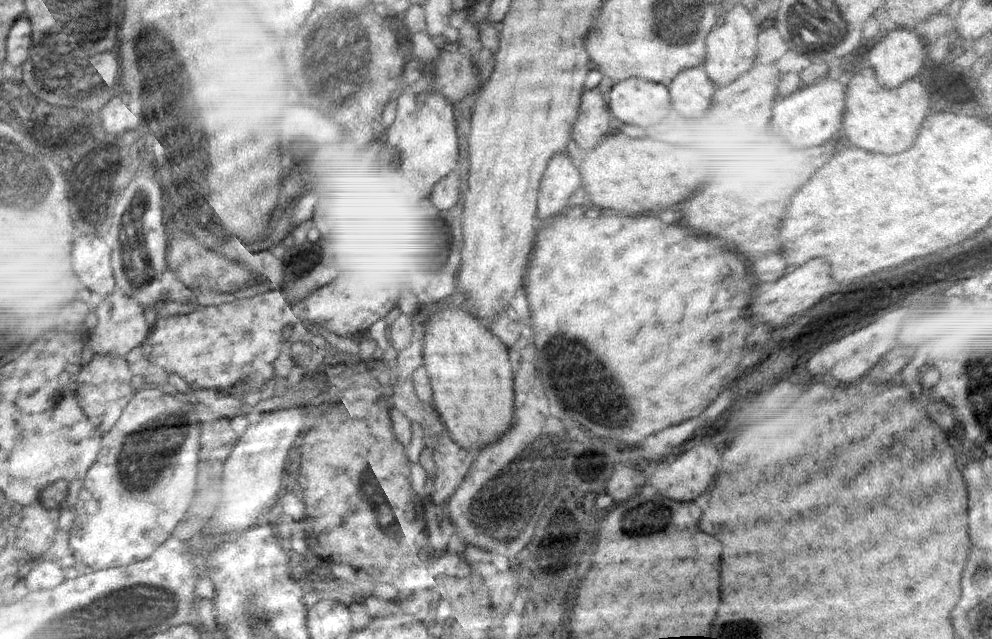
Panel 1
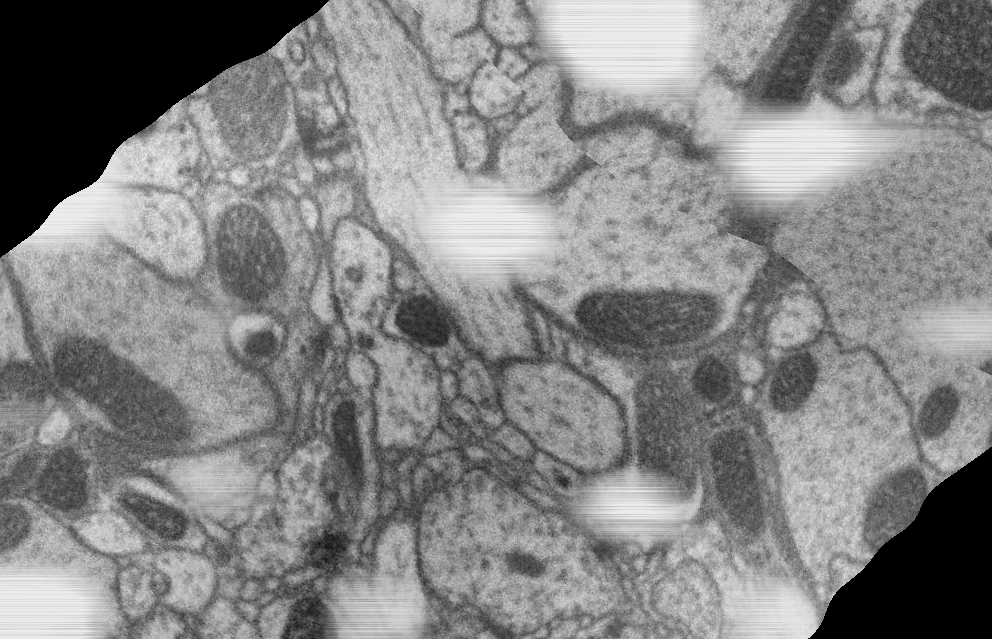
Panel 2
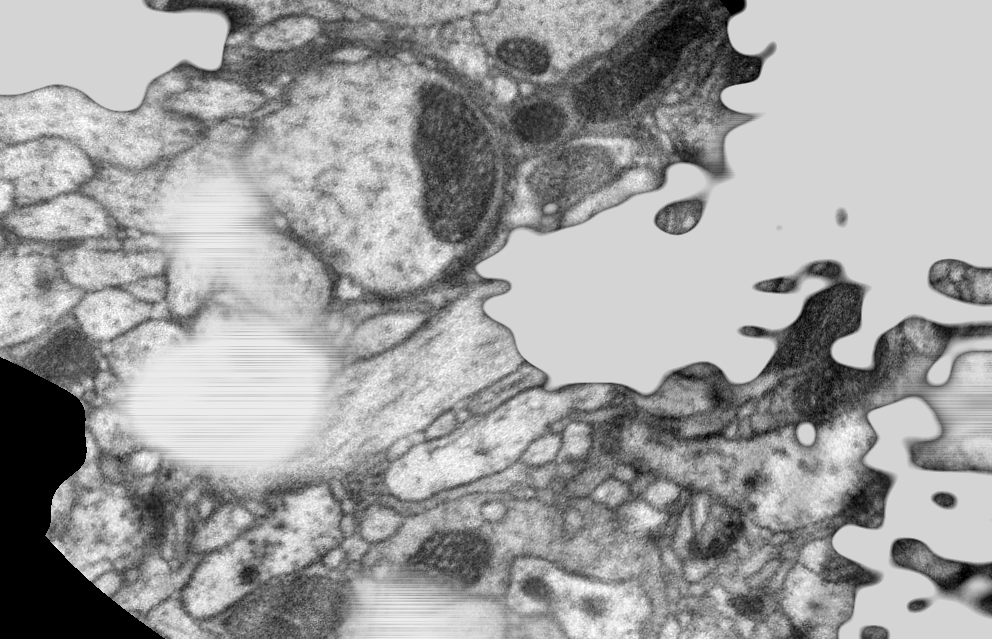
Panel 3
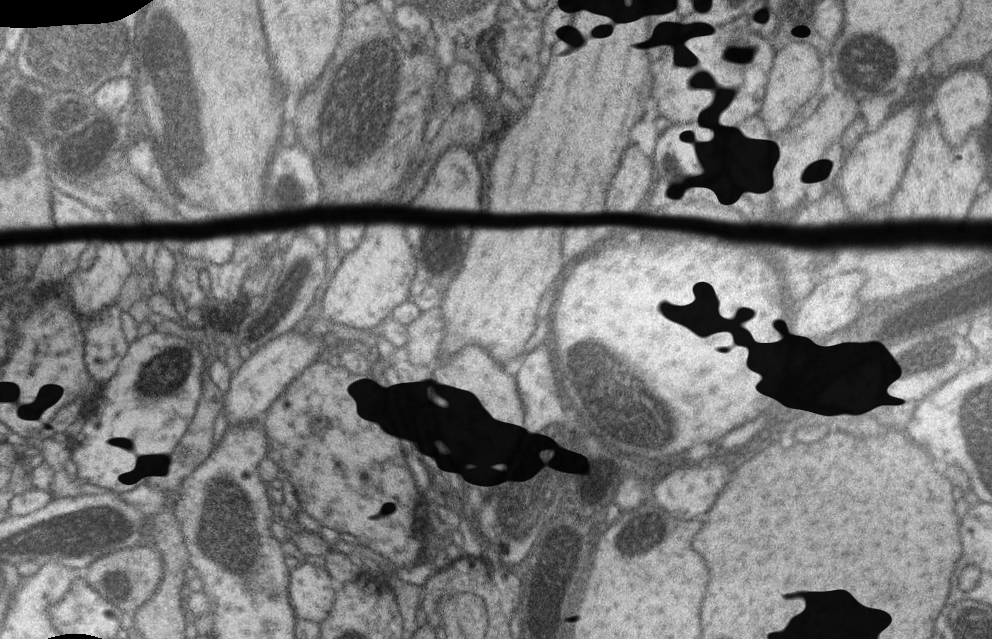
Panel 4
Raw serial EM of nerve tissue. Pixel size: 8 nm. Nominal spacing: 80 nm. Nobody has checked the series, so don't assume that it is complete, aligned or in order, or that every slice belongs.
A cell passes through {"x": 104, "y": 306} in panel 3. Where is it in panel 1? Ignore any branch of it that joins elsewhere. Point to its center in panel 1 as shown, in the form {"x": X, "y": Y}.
{"x": 732, "y": 47}

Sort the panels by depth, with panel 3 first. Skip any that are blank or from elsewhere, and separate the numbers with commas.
3, 4, 2, 1

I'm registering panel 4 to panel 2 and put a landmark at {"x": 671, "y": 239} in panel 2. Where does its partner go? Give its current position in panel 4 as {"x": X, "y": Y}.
{"x": 685, "y": 356}

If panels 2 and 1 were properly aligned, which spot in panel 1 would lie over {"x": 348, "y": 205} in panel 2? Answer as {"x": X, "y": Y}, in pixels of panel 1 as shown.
{"x": 453, "y": 93}

